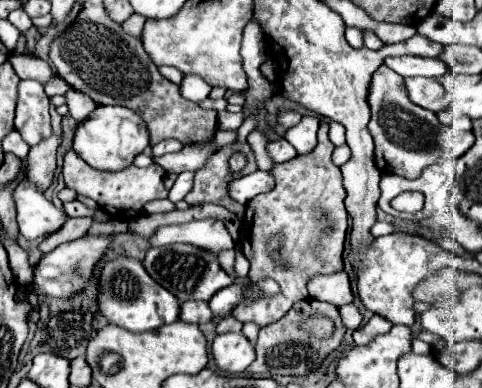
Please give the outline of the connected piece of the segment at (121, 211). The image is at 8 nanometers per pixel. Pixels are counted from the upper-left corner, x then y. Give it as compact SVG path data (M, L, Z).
M68 150L64 156L64 168L62 168L62 176L68 188L76 190L82 196L92 198L104 212L108 212L112 218L116 220L130 220L142 214L144 204L158 200L158 198L166 198L168 190L164 186L164 168L158 164L152 164L148 168L136 168L136 166L128 166L124 170L118 172L102 172L96 170L92 166L88 166L74 150Z

